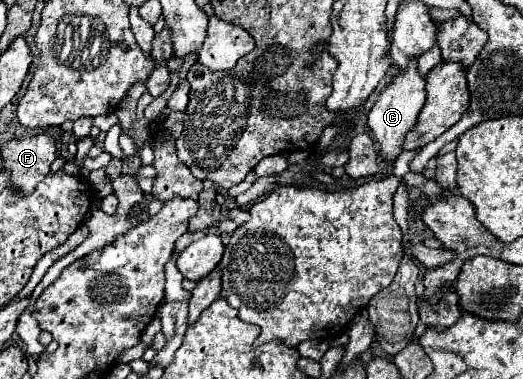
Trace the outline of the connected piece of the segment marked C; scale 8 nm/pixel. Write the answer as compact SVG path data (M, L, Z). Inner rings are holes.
M413 61L407 69L399 71L399 75L389 85L383 87L377 103L369 111L367 123L379 143L381 157L387 165L393 165L397 161L397 157L403 153L405 135L409 131L413 131L413 127L417 125L417 117L419 117L423 105L425 105L425 79L417 73L417 63Z

